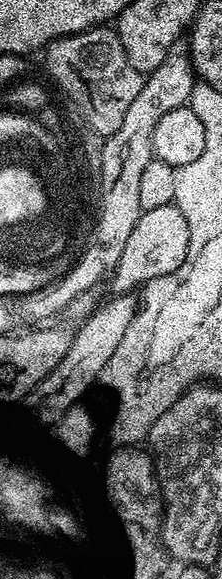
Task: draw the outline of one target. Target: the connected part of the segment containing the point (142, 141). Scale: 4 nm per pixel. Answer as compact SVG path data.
M172 51L152 73L146 74L141 91L125 112L121 127L112 132L103 145L101 164L107 168L107 190L101 193L101 210L103 214L95 225L95 241L88 240L80 252L74 267L64 273L58 281L37 289L24 296L21 303L31 313L59 313L87 293L103 276L114 274L119 266L121 251L129 243L129 234L137 227L141 207L141 175L152 159L153 131L157 122L169 111L184 108L190 102L191 93L195 90L197 78L191 58L186 52Z

